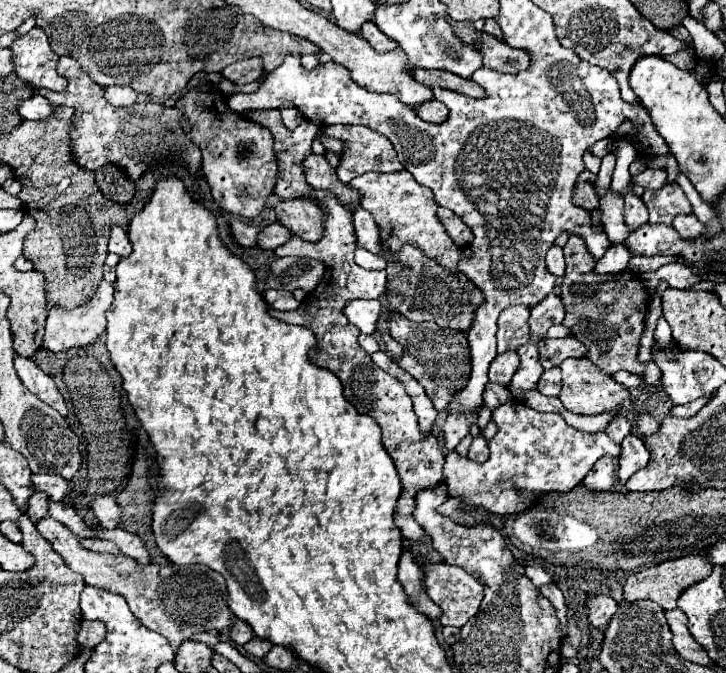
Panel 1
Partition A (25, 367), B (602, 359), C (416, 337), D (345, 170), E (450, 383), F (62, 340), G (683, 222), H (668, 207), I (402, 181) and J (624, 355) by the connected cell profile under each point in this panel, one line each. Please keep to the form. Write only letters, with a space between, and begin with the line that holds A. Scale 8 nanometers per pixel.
A
B J
C E
D
F
G
H
I

